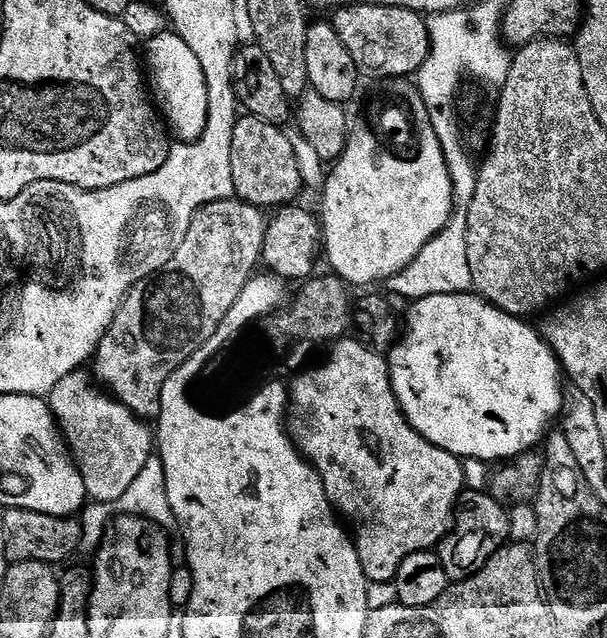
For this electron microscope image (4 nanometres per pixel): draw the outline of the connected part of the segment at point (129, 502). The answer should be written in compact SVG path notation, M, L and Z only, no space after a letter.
M153 455L148 458L145 468L140 470L133 484L122 493L122 497L117 502L93 503L89 502L83 509L80 515L80 528L82 536L79 537L79 556L93 556L100 547L100 542L104 538L109 524L116 518L117 515L132 515L140 516L143 519L149 520L151 523L158 524L170 535L174 535L181 530L180 523L177 517L174 516L173 509L170 508L170 501L166 492L166 477L165 467L158 455Z

